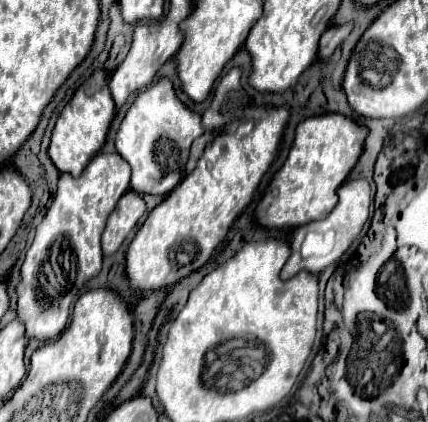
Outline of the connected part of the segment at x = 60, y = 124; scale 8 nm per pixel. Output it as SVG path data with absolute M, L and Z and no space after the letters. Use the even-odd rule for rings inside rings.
M97 69L91 73L91 77L75 91L75 95L69 99L65 109L61 111L49 143L49 157L59 169L59 173L71 173L73 177L81 175L85 165L93 155L97 155L105 143L111 119L115 113L115 103L111 99L111 91L107 87L107 73L103 69ZM89 87L93 87L93 93L89 93Z

